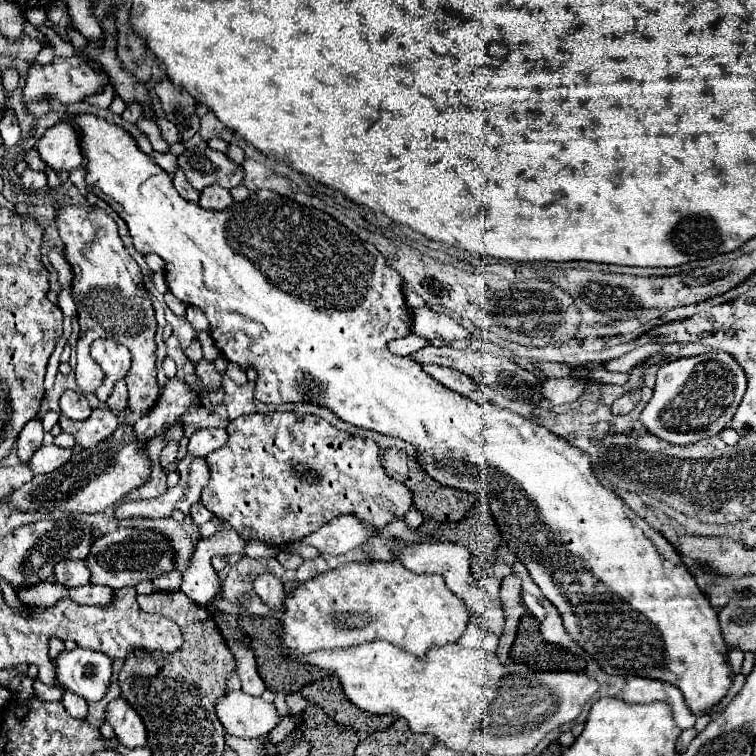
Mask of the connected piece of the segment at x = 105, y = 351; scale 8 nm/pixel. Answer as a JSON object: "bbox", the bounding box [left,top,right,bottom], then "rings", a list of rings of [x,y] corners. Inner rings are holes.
{"bbox":[93,338,131,402],"rings":[[[101,338],[101,352],[93,352],[93,360],[103,368],[105,376],[107,376],[105,382],[95,392],[97,398],[105,402],[113,390],[115,380],[121,380],[125,376],[129,364],[131,364],[131,356],[123,344],[119,344],[111,338]]]}

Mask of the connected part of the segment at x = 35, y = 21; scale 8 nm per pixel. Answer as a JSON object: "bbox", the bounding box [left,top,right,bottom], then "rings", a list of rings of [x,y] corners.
{"bbox":[25,8,47,28],"rings":[[[39,8],[39,10],[29,10],[25,16],[27,16],[27,20],[29,20],[35,28],[43,28],[45,22],[47,22],[47,12],[41,10],[41,8]]]}

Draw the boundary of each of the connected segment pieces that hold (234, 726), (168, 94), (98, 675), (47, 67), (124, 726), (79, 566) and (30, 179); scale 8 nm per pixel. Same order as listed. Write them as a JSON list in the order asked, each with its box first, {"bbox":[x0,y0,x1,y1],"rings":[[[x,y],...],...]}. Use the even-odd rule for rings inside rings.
[{"bbox":[215,690,281,738],"rings":[[[231,690],[219,696],[215,710],[225,732],[237,738],[261,738],[281,720],[273,704],[249,696],[243,690]]]},{"bbox":[155,78,199,140],"rings":[[[163,78],[163,82],[157,84],[155,90],[161,100],[165,118],[177,126],[181,140],[189,140],[199,130],[199,118],[195,114],[195,108],[197,108],[195,98],[183,90],[175,88],[165,78]]]},{"bbox":[51,648,111,702],"rings":[[[75,648],[71,652],[61,652],[57,658],[51,658],[57,682],[67,690],[83,696],[87,702],[97,702],[105,696],[111,680],[111,658],[105,654]]]},{"bbox":[21,56,109,104],"rings":[[[55,56],[53,62],[49,64],[39,64],[33,62],[29,72],[27,72],[27,80],[25,86],[21,90],[23,102],[31,104],[31,102],[63,102],[63,104],[73,104],[73,102],[81,102],[85,96],[95,94],[101,90],[103,84],[107,84],[109,78],[93,68],[89,68],[85,62],[81,62],[77,56],[65,58],[65,56]]]},{"bbox":[105,698,147,748],"rings":[[[123,698],[109,702],[109,706],[105,710],[105,722],[111,724],[117,740],[123,746],[127,746],[127,748],[145,746],[147,732],[143,728],[143,722],[139,720],[137,712]]]},{"bbox":[53,560,89,588],"rings":[[[61,560],[53,572],[55,572],[55,582],[67,588],[89,584],[89,572],[83,560]]]},{"bbox":[21,170,47,192],"rings":[[[25,170],[23,174],[21,174],[21,184],[23,184],[23,188],[27,190],[27,192],[39,192],[39,190],[43,190],[45,188],[45,184],[47,184],[47,176],[41,172],[31,172],[31,170]]]}]

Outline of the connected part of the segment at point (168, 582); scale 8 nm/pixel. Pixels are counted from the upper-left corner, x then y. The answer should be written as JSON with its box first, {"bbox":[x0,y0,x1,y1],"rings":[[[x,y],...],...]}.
{"bbox":[151,570,181,592],"rings":[[[171,570],[171,572],[159,574],[151,582],[153,582],[153,588],[155,590],[161,590],[161,592],[177,592],[179,586],[181,586],[181,570]]]}

